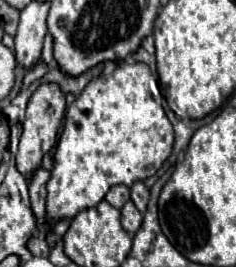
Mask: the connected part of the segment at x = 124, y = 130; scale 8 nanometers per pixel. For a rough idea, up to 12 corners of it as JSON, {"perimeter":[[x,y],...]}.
{"perimeter":[[121,62],[69,106],[47,216],[153,176],[173,148],[158,79]]}

